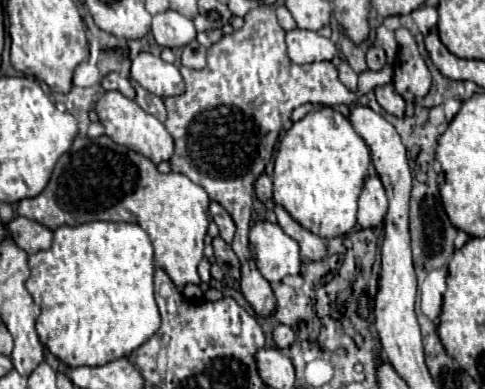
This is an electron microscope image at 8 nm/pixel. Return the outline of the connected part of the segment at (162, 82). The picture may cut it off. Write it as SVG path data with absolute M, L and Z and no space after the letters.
M140 52L132 58L130 78L160 98L184 92L184 80L178 68L158 56L152 56L150 52Z

